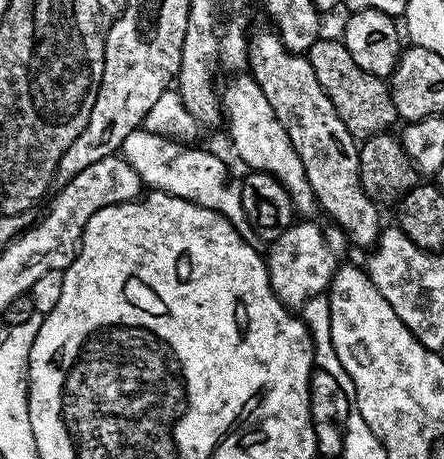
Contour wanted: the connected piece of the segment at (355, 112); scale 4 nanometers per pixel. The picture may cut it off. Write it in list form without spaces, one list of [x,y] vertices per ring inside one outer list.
[[[341,39],[314,41],[308,51],[308,60],[312,71],[316,71],[316,79],[320,79],[320,87],[324,87],[332,107],[336,107],[336,115],[340,115],[344,127],[355,139],[385,133],[393,121],[399,120],[389,84],[383,78],[364,71],[364,67],[356,67],[356,59],[348,55],[348,47]]]

